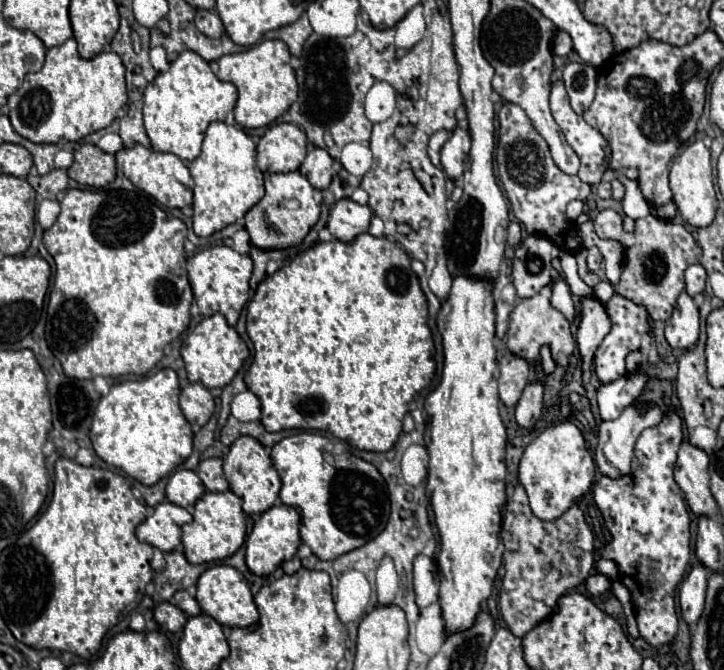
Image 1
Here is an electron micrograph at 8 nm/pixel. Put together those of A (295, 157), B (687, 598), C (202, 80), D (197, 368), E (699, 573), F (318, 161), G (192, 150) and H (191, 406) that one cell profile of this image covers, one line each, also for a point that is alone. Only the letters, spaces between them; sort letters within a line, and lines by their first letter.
A
B E
C G
D
F
H

